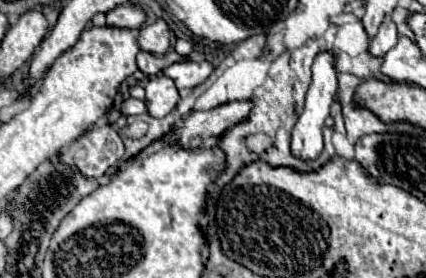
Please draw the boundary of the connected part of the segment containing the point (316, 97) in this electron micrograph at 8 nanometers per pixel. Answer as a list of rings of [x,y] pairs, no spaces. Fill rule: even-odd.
[[[320,51],[314,59],[314,65],[312,65],[312,83],[310,83],[310,89],[308,89],[308,95],[306,95],[306,107],[304,107],[304,113],[300,115],[294,131],[292,131],[292,153],[296,153],[296,157],[302,157],[302,159],[314,159],[320,155],[322,151],[322,127],[324,127],[324,121],[326,117],[330,115],[330,103],[338,91],[338,71],[336,71],[336,65],[334,65],[334,53],[332,51]]]

